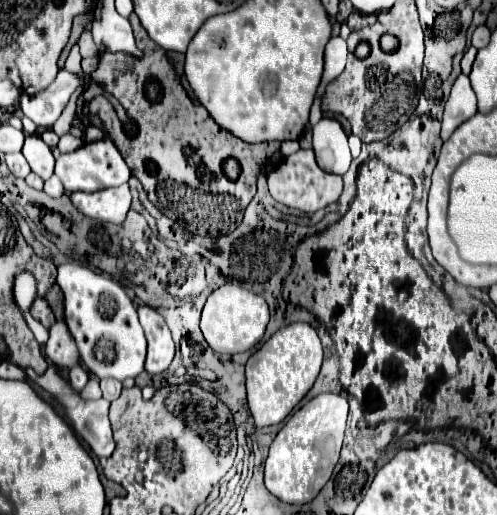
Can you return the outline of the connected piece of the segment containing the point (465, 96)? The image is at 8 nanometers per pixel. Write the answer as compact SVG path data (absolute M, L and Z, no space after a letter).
M460 74L452 86L450 98L444 108L444 120L442 120L442 140L448 140L450 134L468 118L476 114L476 96L470 86L468 76Z

